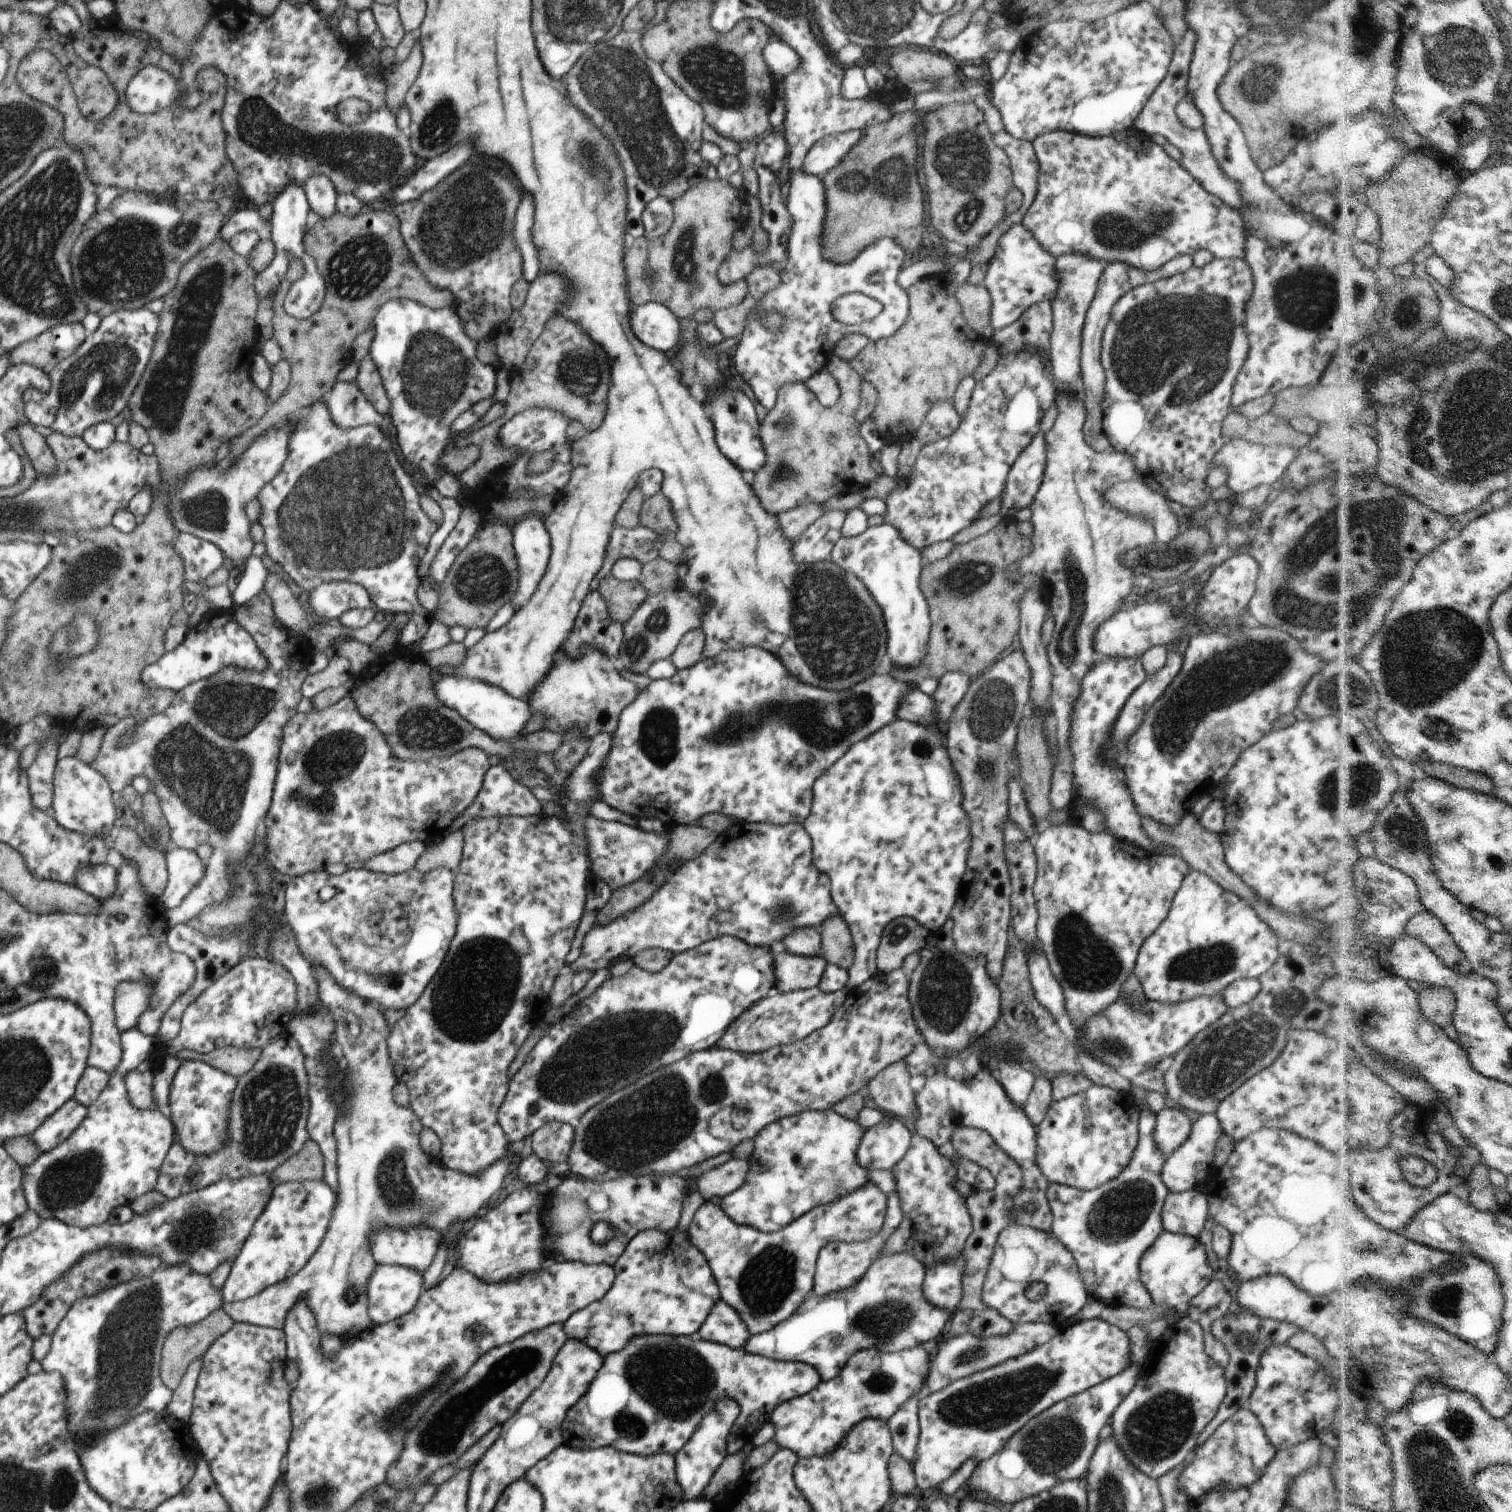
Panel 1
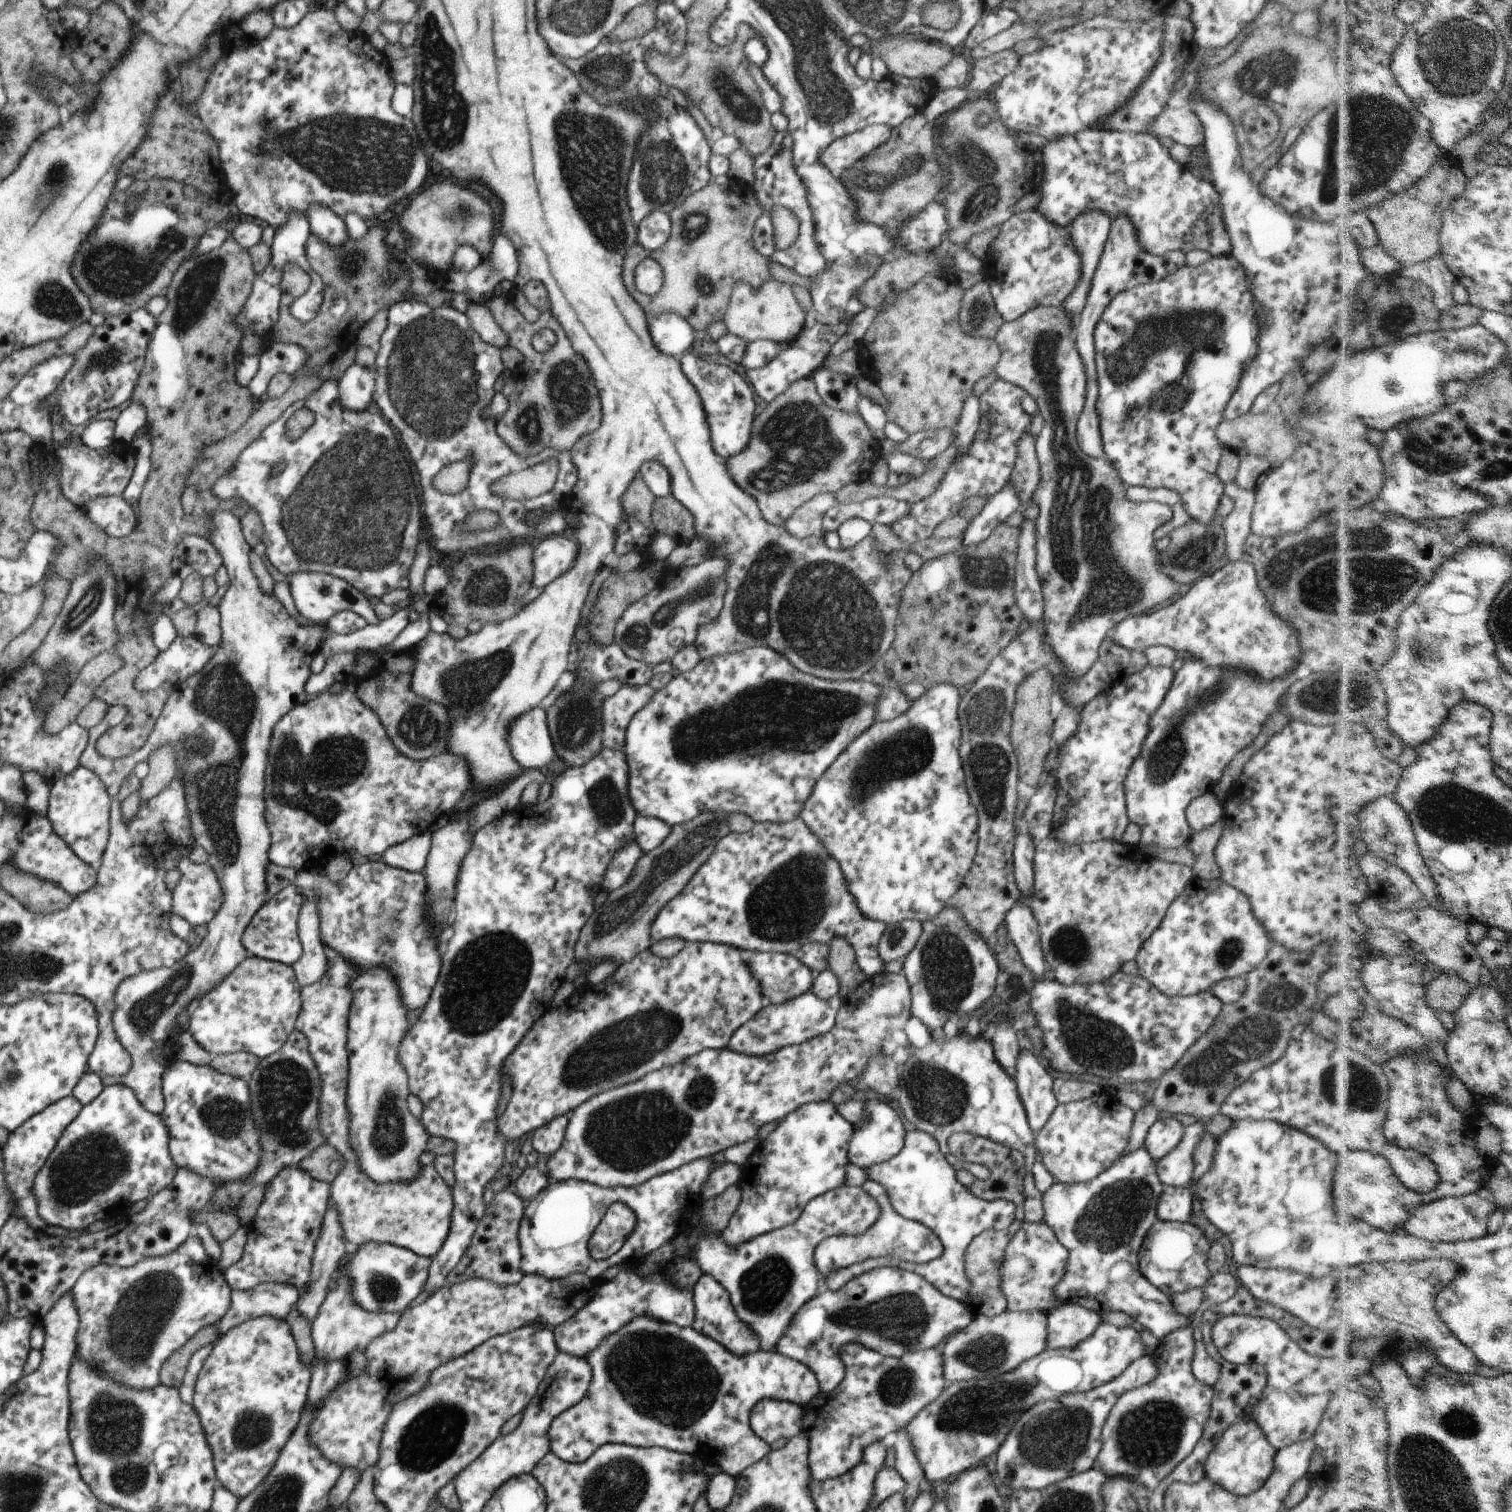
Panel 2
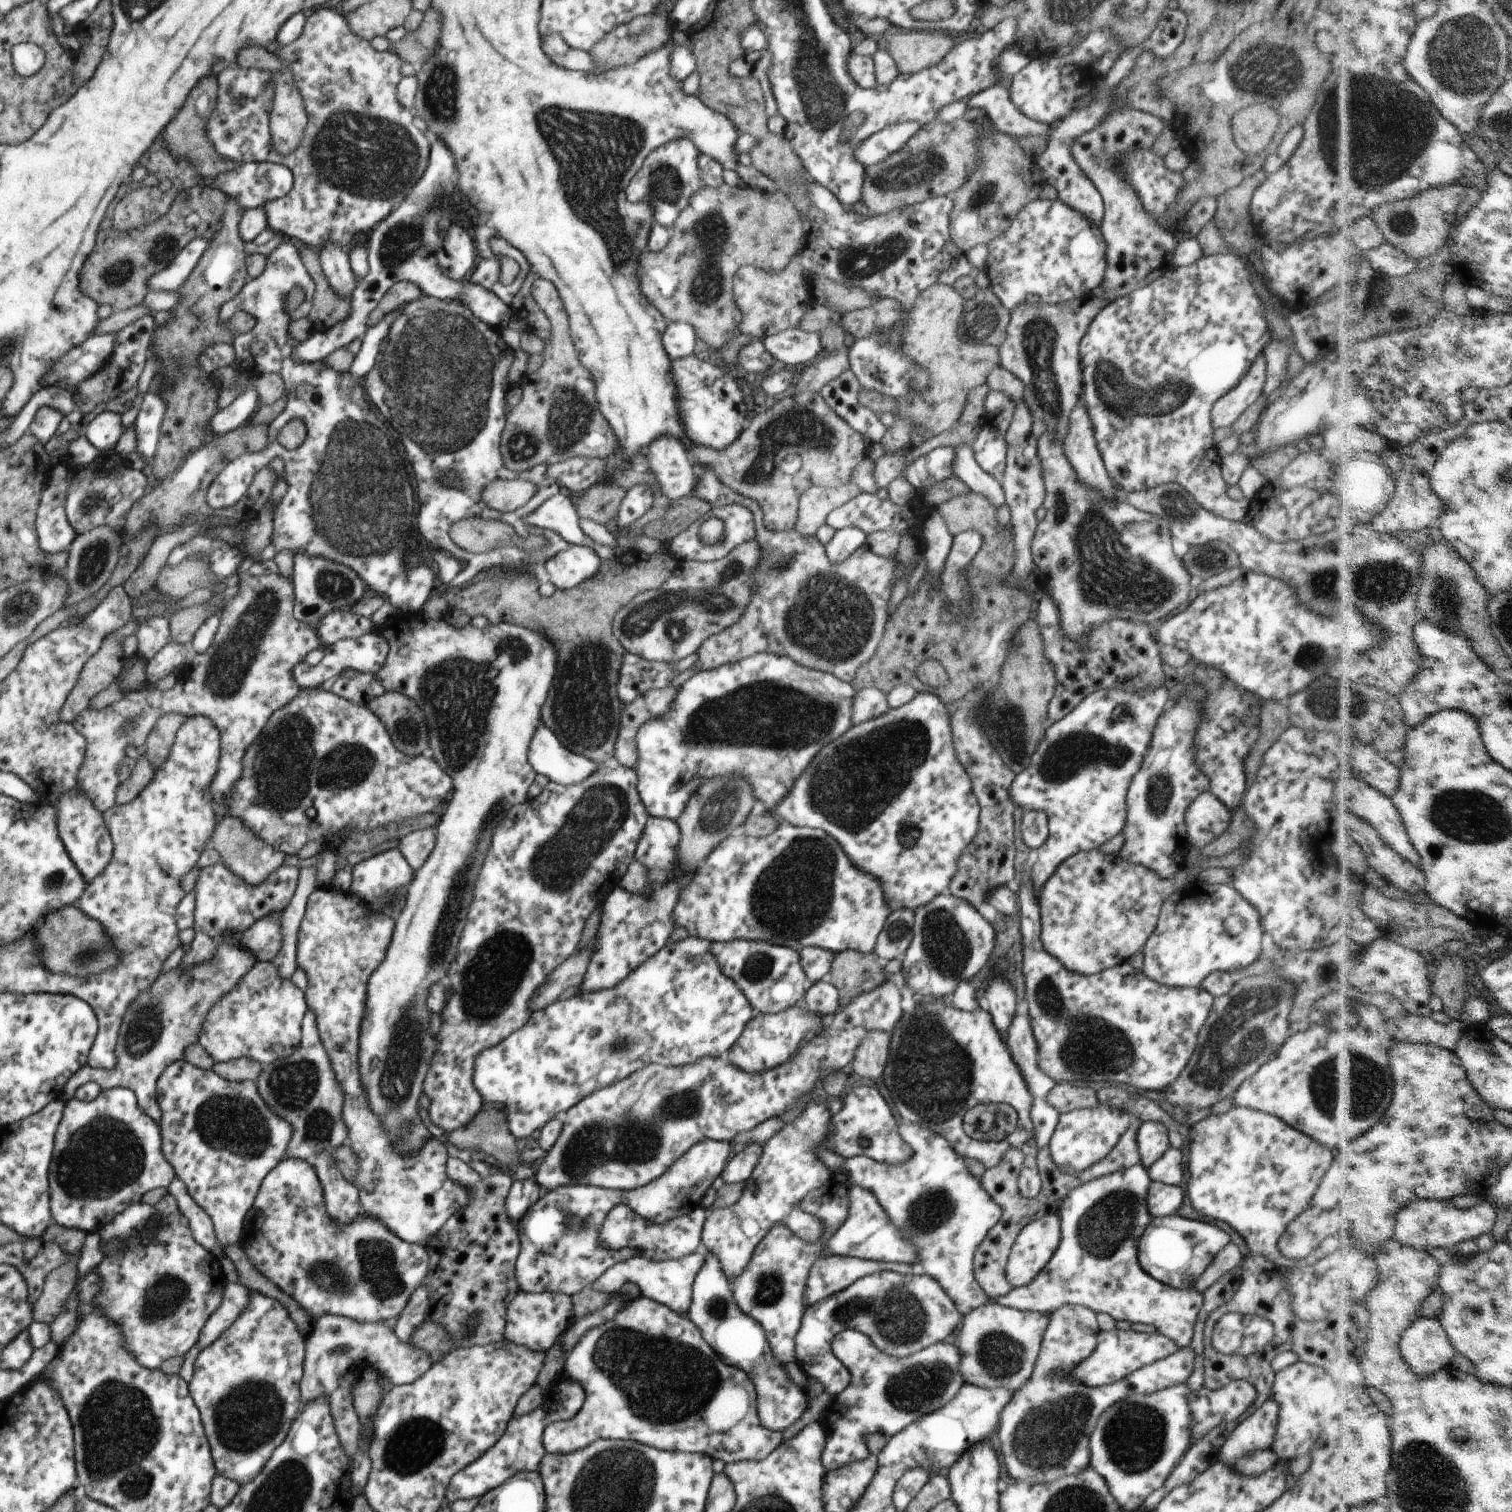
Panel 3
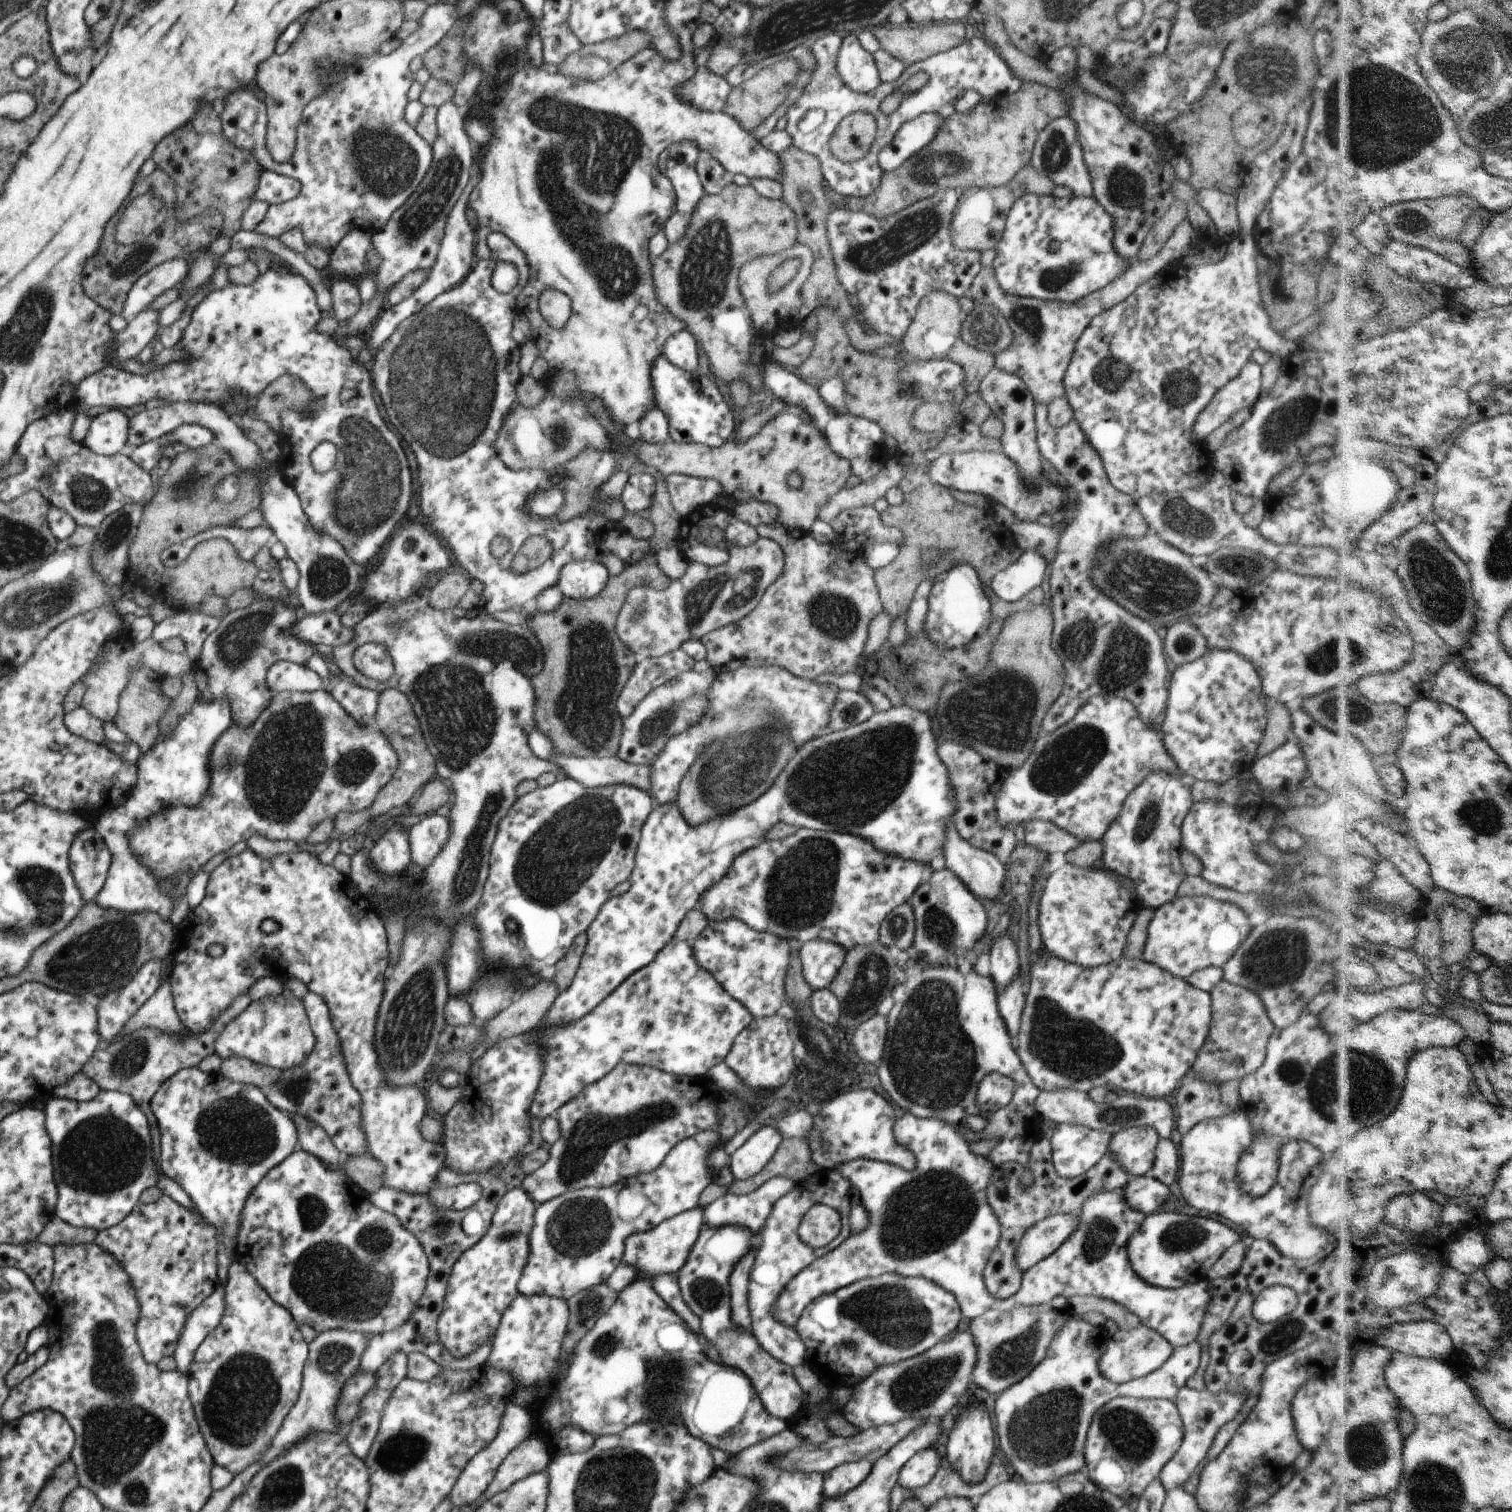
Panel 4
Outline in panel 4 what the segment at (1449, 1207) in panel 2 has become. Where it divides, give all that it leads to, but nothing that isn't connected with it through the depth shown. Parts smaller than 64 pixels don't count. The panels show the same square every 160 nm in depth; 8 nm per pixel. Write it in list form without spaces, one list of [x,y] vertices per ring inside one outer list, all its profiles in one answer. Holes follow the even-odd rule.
[[[1421,1191],[1406,1192],[1388,1202],[1384,1220],[1404,1231],[1432,1231],[1444,1226],[1443,1207]]]

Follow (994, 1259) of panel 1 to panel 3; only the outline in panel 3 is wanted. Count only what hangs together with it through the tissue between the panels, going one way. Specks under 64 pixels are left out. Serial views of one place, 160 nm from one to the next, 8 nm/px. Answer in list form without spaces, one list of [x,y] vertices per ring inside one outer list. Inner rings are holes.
[[[1056,1213],[1037,1216],[1015,1237],[1004,1268],[1013,1287],[1026,1285],[1051,1258],[1060,1241],[1060,1222]]]

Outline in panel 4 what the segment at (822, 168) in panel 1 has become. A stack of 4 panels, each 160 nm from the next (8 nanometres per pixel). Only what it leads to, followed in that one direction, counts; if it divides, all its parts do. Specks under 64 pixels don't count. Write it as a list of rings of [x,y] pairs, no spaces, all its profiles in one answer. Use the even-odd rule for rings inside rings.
[[[945,111],[916,116],[901,125],[891,142],[877,153],[877,162],[883,173],[897,170],[905,159],[922,151],[937,134],[946,120]]]

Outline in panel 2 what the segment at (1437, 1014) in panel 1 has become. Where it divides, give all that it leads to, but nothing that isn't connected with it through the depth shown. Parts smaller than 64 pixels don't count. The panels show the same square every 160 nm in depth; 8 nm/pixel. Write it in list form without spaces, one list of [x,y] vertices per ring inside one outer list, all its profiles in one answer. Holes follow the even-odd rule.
[[[1441,974],[1428,985],[1429,1006],[1454,1015],[1468,1000],[1470,988],[1459,975]]]

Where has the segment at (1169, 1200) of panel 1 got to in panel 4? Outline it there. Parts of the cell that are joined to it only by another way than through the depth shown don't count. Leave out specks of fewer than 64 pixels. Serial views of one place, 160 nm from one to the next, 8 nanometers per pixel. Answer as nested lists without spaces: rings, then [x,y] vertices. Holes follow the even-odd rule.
[[[1145,1175],[1129,1176],[1122,1187],[1122,1197],[1129,1208],[1144,1216],[1157,1208],[1162,1208],[1167,1196],[1169,1196],[1167,1185]]]

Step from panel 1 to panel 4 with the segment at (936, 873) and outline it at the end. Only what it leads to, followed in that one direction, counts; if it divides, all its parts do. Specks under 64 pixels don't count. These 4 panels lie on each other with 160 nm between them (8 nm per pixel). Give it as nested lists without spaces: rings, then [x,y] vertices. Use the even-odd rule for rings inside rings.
[[[891,705],[886,711],[873,712],[867,720],[855,726],[805,741],[793,753],[793,758],[781,769],[781,774],[775,777],[771,786],[734,812],[729,811],[693,825],[682,817],[676,801],[653,804],[642,824],[629,888],[621,896],[609,897],[600,906],[586,928],[586,943],[574,977],[569,986],[553,999],[534,1028],[542,1031],[546,1027],[579,1020],[603,1001],[624,978],[649,964],[659,950],[674,939],[677,925],[688,910],[697,906],[700,896],[728,872],[733,859],[765,840],[766,831],[777,823],[816,831],[854,834],[870,840],[877,850],[896,854],[902,859],[917,859],[930,866],[935,856],[942,855],[944,824],[953,821],[955,806],[946,768],[937,758],[938,743],[926,712],[909,708],[908,705]]]

